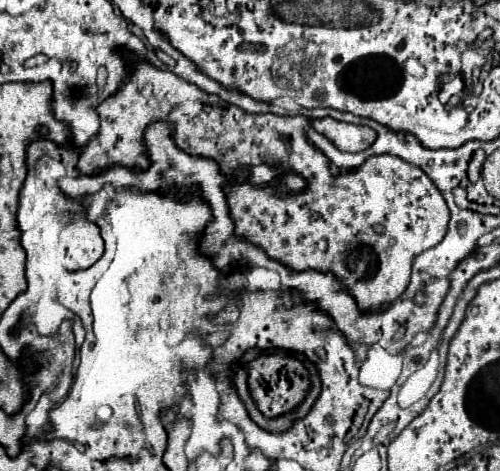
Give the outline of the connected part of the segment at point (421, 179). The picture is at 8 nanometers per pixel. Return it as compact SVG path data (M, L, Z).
M141 65L141 69L137 69L137 73L133 73L133 77L129 77L129 81L125 81L125 85L121 85L121 89L113 97L105 99L97 107L97 111L101 117L101 131L95 139L89 141L85 153L81 153L81 173L95 173L113 163L129 167L137 165L139 169L145 169L149 161L145 161L143 131L151 121L159 119L173 121L177 147L191 155L203 155L221 161L221 165L225 165L225 173L229 173L229 165L237 165L237 161L249 167L261 163L275 165L275 161L281 161L287 171L299 173L307 181L307 189L291 197L275 197L273 187L227 187L227 193L233 193L233 197L229 197L229 205L233 205L233 221L237 221L237 233L241 233L241 237L249 237L249 241L253 241L255 245L261 245L269 257L277 257L279 261L285 261L285 265L293 265L293 269L333 269L333 273L337 273L343 285L353 293L359 309L363 311L377 309L377 305L389 305L389 301L395 301L409 285L413 259L419 253L435 247L447 233L449 209L445 205L445 199L441 197L441 193L437 193L437 187L421 169L393 155L373 155L357 171L333 177L329 173L329 161L325 161L325 155L317 153L317 149L313 149L313 145L305 141L305 129L309 127L305 123L307 117L245 113L243 109L225 103L221 97L201 91L175 73L153 69L153 65Z

